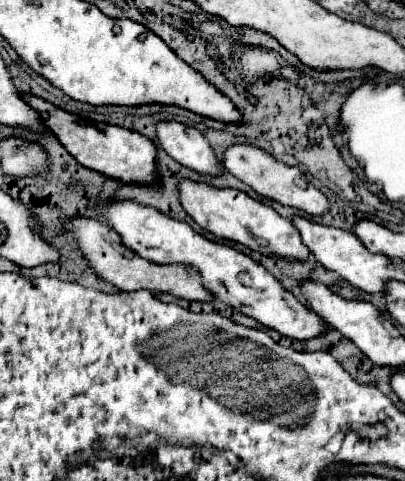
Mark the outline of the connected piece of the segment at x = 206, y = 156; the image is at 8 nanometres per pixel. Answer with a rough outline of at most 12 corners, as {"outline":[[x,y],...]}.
{"outline":[[158,121],[162,149],[198,173],[218,173],[208,141],[194,127]]}

